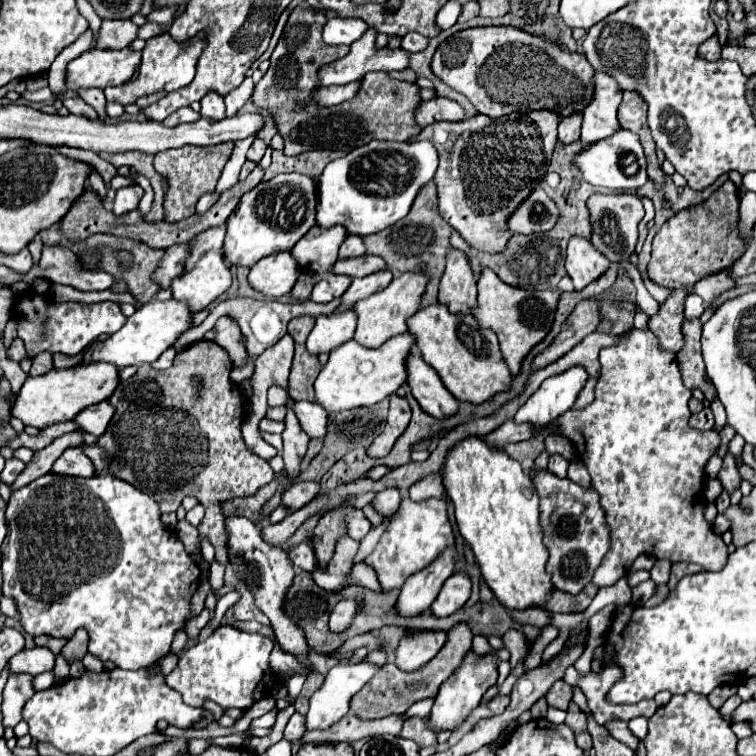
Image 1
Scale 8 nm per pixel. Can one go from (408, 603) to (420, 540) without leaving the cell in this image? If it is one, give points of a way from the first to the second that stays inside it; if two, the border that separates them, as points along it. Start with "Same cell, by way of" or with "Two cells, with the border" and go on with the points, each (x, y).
Two cells, with the border (400, 588), (403, 588), (405, 581), (413, 573), (420, 571), (423, 567), (427, 567), (448, 546), (455, 545)

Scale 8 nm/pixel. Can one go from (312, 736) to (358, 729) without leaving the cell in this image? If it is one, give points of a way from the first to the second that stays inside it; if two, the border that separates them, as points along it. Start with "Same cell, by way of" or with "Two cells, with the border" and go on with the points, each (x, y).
Same cell, by way of (335, 735)

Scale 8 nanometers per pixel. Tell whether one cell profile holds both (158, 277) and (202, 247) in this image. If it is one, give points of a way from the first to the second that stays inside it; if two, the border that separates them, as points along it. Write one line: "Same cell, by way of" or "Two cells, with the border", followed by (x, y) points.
Two cells, with the border (171, 288), (172, 282), (185, 270), (186, 262), (189, 258), (189, 255), (191, 254), (191, 243)

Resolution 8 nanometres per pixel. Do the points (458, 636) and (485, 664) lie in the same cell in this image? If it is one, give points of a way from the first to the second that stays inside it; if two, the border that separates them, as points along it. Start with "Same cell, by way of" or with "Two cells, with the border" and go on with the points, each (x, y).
Two cells, with the border (435, 697), (441, 683), (451, 676), (452, 670), (459, 667), (464, 654), (467, 654), (472, 648)

